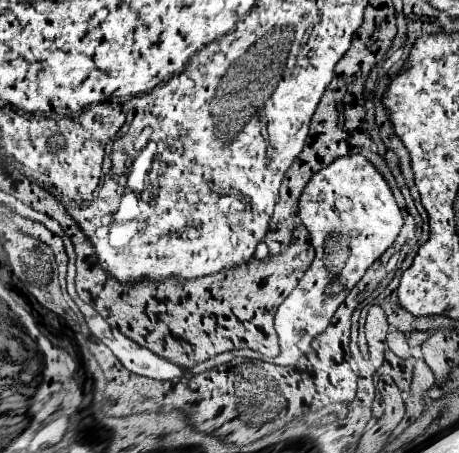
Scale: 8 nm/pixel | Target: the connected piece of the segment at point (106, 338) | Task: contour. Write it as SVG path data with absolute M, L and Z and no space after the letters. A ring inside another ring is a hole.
M68 265L66 281L68 281L68 295L80 307L80 311L82 311L82 315L86 319L86 325L92 331L92 335L98 337L102 343L106 343L114 351L114 355L120 359L120 363L130 373L136 373L136 375L142 375L142 377L152 377L152 379L172 379L172 377L178 377L176 371L168 371L166 377L164 377L164 369L162 369L164 367L164 363L162 363L164 359L160 355L154 355L146 347L134 343L132 339L126 339L116 327L110 327L98 315L98 311L94 311L90 305L86 305L76 295L76 289L74 289L74 265Z

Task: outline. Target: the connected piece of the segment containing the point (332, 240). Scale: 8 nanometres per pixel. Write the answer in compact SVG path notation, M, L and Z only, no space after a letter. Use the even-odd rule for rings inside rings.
M346 155L338 157L334 163L312 175L308 185L304 187L300 195L300 211L298 211L302 223L306 225L312 245L316 249L316 257L296 289L286 297L286 301L276 311L276 333L280 339L280 355L274 358L263 356L260 361L274 363L274 365L296 365L302 361L302 355L310 351L310 343L316 335L320 335L328 325L332 315L336 313L338 305L344 301L344 297L350 293L350 289L362 279L366 269L396 241L404 219L402 211L394 201L394 195L384 181L382 173L364 157L364 155Z

